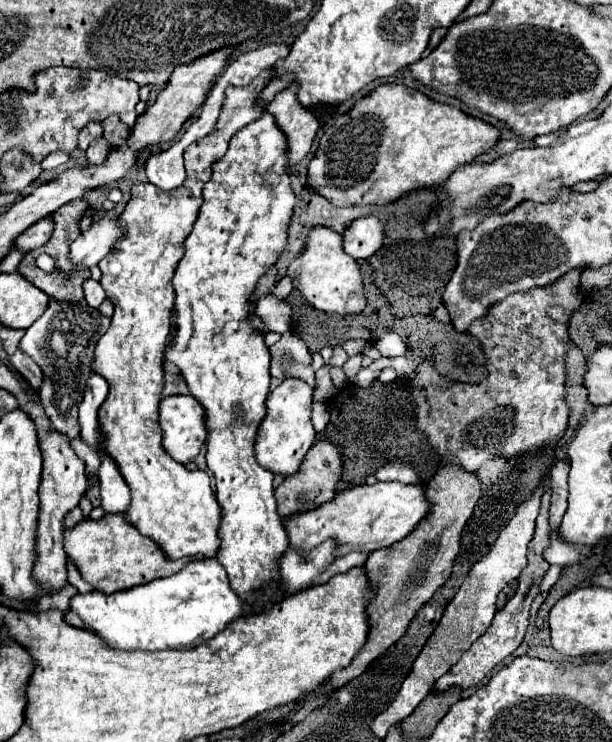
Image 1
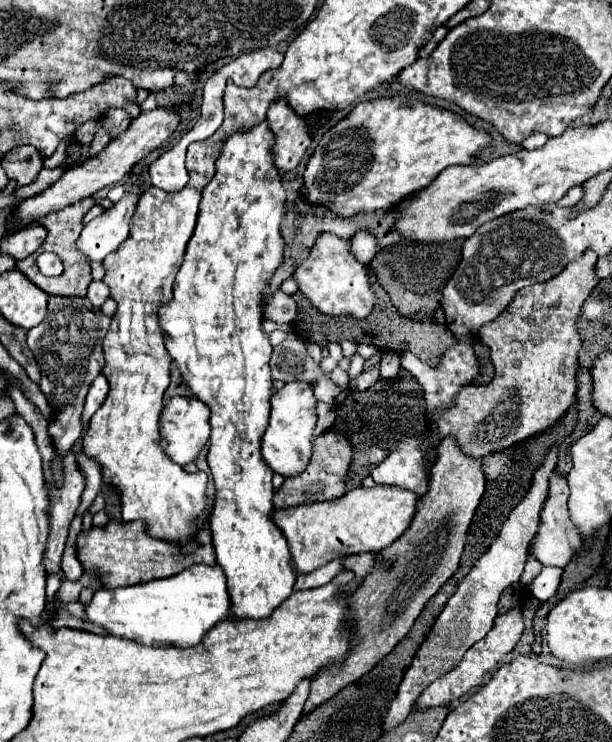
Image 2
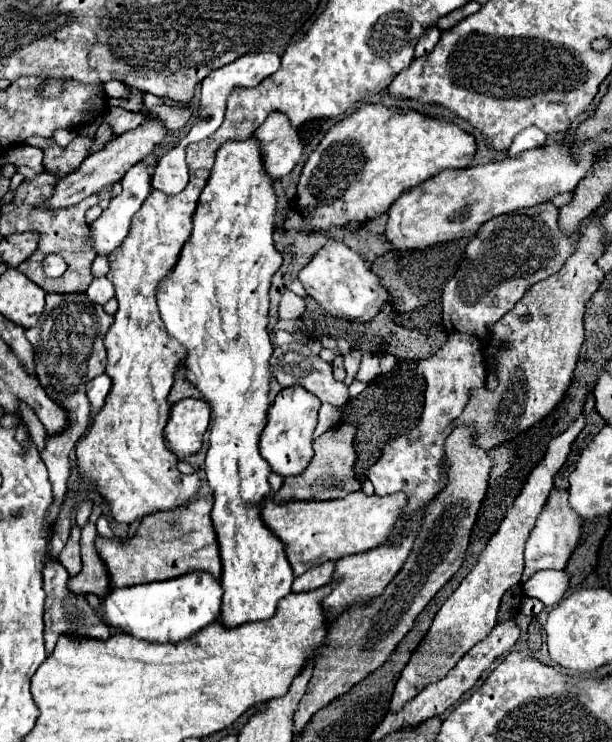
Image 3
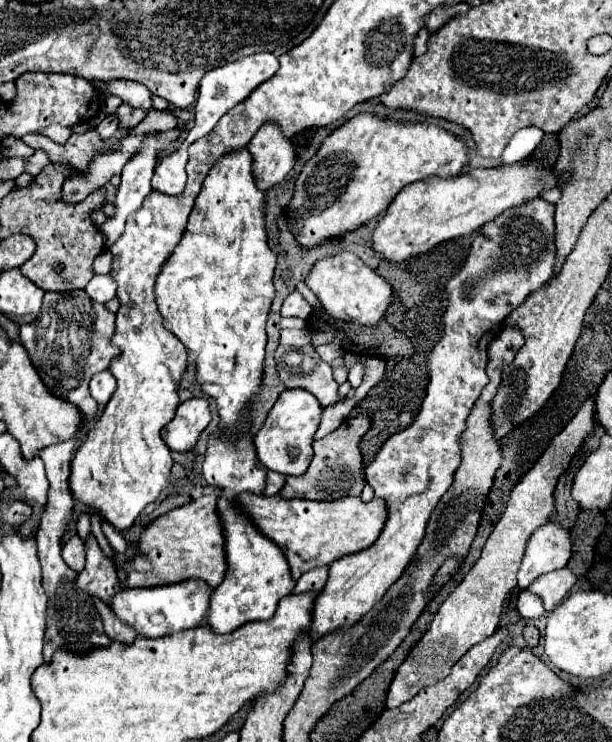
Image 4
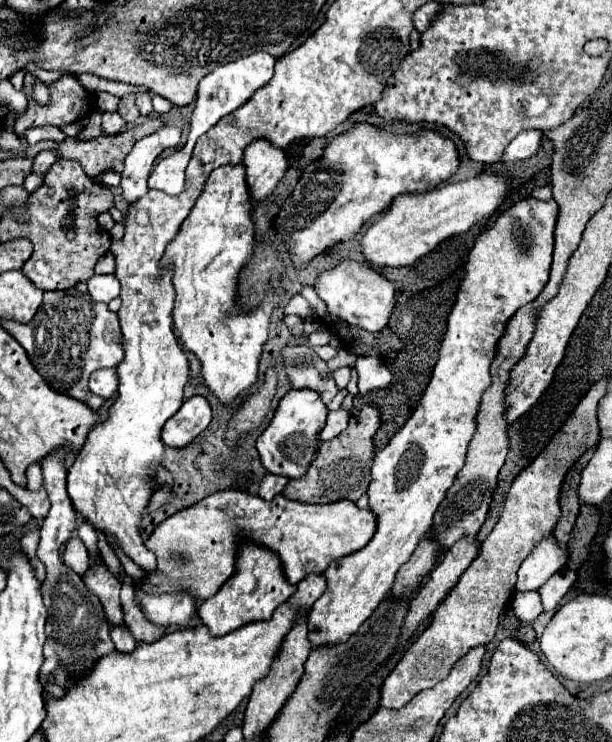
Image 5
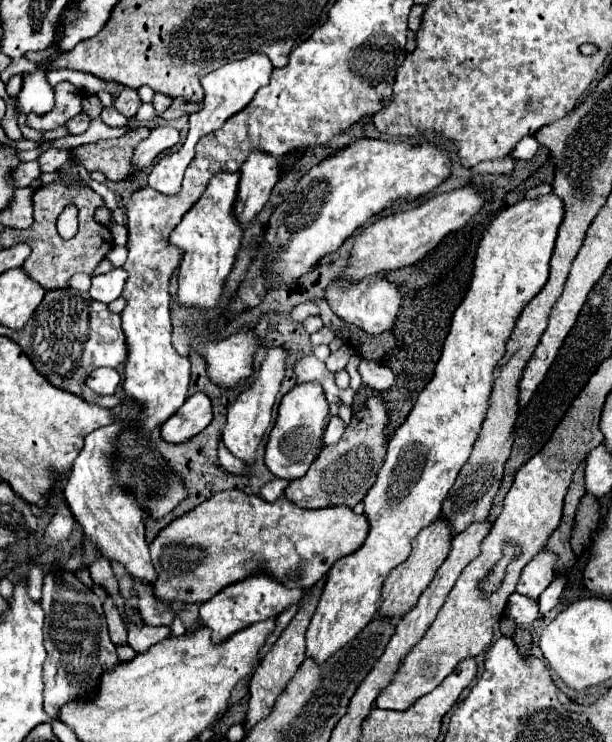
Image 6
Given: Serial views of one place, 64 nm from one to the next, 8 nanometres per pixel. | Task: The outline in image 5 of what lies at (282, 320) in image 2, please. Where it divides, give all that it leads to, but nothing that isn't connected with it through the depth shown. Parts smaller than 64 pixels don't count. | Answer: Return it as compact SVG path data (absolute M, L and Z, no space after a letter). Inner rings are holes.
M298 294L298 296L294 296L294 298L290 300L290 304L286 306L284 314L298 314L298 316L306 318L306 316L312 314L312 308L310 308L310 304L308 304L308 302Z

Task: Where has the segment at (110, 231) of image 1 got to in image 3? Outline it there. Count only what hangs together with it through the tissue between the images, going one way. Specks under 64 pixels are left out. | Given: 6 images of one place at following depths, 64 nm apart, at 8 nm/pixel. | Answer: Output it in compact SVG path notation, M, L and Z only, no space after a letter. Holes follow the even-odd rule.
M142 160L140 164L134 164L126 174L124 178L120 180L122 182L122 192L112 198L110 206L102 212L102 216L90 224L92 228L92 236L90 236L90 244L94 246L96 254L110 254L114 248L118 248L124 240L124 236L128 234L128 226L130 226L130 220L132 216L140 210L142 202L148 198L148 194L152 192L152 186L150 186L150 172L148 172L148 164Z

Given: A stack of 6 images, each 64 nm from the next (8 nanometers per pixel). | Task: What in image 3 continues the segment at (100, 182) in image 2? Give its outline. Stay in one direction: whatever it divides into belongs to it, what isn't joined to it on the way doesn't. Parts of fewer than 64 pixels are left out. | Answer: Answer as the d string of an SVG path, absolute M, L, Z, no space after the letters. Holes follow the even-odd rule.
M150 120L142 126L138 126L136 130L130 130L130 132L124 132L120 134L118 138L110 140L102 150L96 150L94 154L90 154L82 166L78 170L74 170L72 174L60 178L56 190L54 190L54 196L48 200L48 206L50 208L66 208L66 206L74 206L78 204L80 200L88 198L90 194L96 194L100 192L104 186L112 186L116 182L122 180L122 176L126 174L126 170L130 166L134 166L136 162L140 162L144 156L148 156L156 144L160 144L160 140L166 136L166 128L158 122L158 120Z

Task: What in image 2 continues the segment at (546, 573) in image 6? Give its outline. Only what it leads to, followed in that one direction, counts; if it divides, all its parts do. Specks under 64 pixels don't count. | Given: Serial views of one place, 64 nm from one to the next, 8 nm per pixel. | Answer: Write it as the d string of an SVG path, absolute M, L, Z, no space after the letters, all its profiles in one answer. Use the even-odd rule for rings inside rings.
M552 474L550 476L550 494L548 494L548 500L546 500L542 512L540 512L540 526L536 530L536 538L532 538L530 548L528 548L528 552L532 556L536 556L536 560L542 566L564 568L572 560L572 556L582 550L582 538L580 538L580 532L576 532L576 526L572 524L572 520L568 516L566 500L568 500L566 478Z

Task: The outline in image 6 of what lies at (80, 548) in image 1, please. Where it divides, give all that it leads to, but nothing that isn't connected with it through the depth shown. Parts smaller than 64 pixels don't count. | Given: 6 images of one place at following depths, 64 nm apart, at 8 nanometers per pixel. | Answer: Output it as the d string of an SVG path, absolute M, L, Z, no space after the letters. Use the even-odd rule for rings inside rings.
M224 490L196 506L192 512L174 520L150 544L152 564L158 572L154 594L160 600L184 600L186 604L202 604L228 584L236 584L260 572L272 576L286 588L306 590L312 588L336 560L356 552L356 548L364 544L366 534L368 520L362 514L354 514L348 506L304 510L286 498L280 498L278 502L266 502L260 496L246 496L240 490Z

